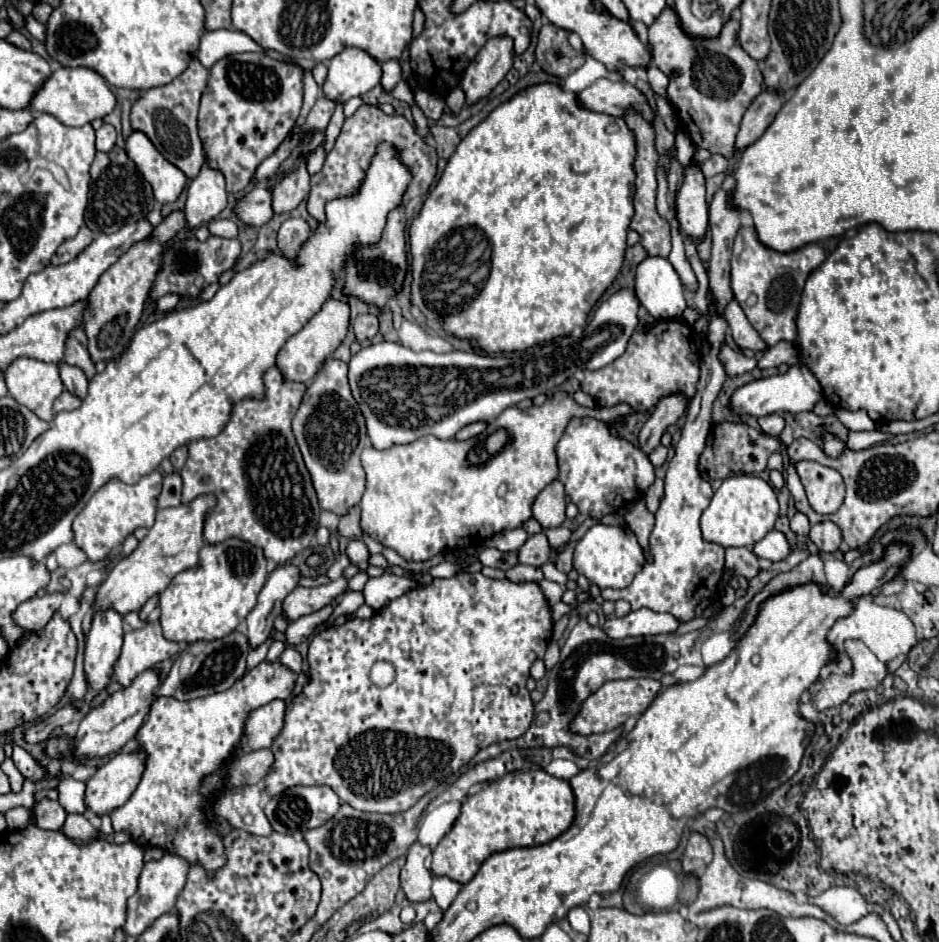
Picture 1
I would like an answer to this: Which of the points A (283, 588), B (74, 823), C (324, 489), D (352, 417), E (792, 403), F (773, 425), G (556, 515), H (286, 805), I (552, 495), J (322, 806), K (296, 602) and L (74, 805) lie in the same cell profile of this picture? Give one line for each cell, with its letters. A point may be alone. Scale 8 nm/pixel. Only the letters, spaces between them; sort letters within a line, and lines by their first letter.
A
B
C D
E
F
G I
H J
K
L

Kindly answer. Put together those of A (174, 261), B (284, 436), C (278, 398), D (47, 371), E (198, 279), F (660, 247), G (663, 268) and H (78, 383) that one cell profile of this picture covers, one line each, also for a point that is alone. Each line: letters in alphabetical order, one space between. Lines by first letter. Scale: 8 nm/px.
A E
B C
D
F
G
H

